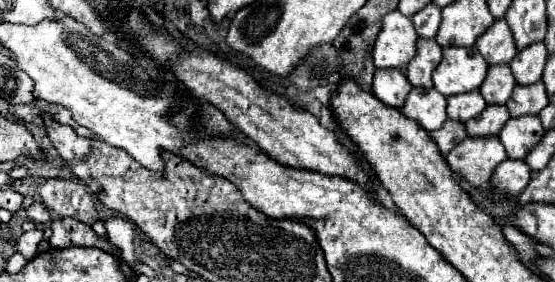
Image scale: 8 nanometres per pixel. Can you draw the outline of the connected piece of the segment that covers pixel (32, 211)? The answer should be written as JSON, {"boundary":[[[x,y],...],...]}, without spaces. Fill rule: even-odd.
{"boundary":[[[40,201],[32,203],[32,205],[26,209],[26,215],[28,215],[28,219],[30,219],[30,221],[40,223],[40,225],[44,225],[44,223],[48,223],[48,221],[50,221],[50,213],[48,213],[48,209],[46,209]]]}

